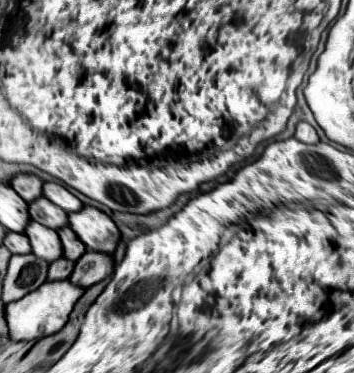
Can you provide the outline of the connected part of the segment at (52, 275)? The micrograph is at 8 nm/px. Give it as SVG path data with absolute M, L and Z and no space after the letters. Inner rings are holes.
M59 258L59 260L51 262L47 280L67 280L67 278L71 276L73 268L75 268L75 262L73 262L73 260L67 260L67 258Z

